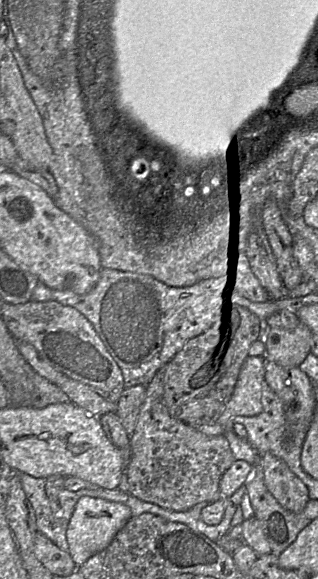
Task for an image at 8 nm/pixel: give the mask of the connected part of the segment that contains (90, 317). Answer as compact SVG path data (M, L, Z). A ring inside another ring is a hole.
M101 268L97 283L86 294L78 295L69 290L55 290L38 282L31 301L54 301L79 311L92 324L108 352L120 367L125 387L148 385L187 341L205 332L221 315L228 312L241 312L260 319L259 314L250 310L254 303L243 298L237 291L231 274L202 280L190 286L175 286L145 274Z

